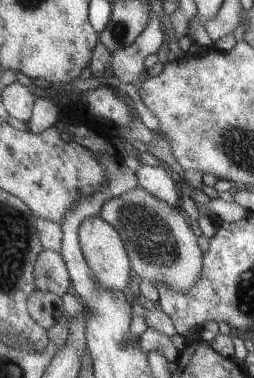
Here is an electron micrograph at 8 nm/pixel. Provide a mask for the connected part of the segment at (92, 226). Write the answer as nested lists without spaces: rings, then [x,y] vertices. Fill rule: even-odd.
[[[98,216],[85,218],[80,227],[81,248],[88,260],[90,269],[98,277],[98,287],[100,289],[114,289],[120,291],[128,285],[130,281],[130,260],[127,249],[124,249],[125,240],[121,239],[121,234],[105,219]]]

